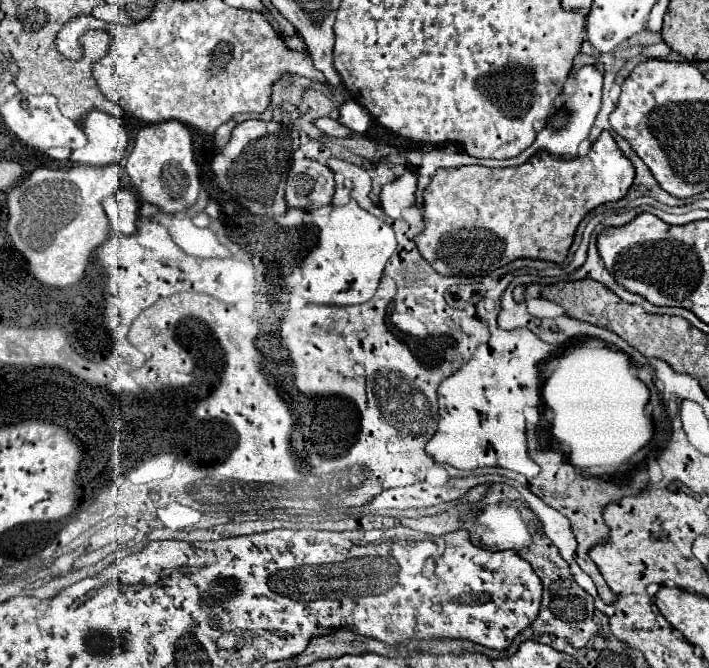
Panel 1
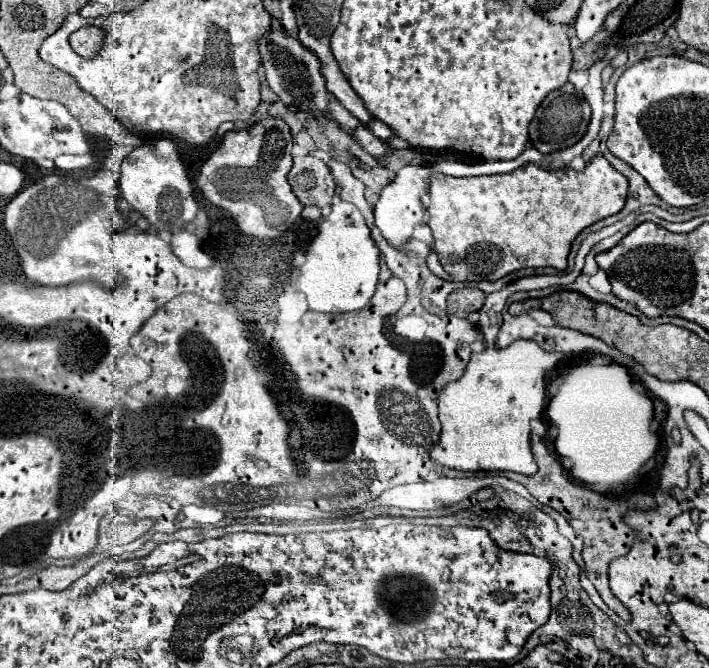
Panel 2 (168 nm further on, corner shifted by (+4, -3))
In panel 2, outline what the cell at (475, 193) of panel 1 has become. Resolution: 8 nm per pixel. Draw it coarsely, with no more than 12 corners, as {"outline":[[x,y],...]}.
{"outline":[[432,173],[428,267],[498,281],[568,267],[622,211],[628,181],[582,173]]}

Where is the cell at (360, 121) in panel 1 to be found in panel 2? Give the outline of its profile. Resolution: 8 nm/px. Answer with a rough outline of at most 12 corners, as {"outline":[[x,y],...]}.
{"outline":[[382,121],[368,123],[368,129],[374,129],[380,139],[396,137]]}

